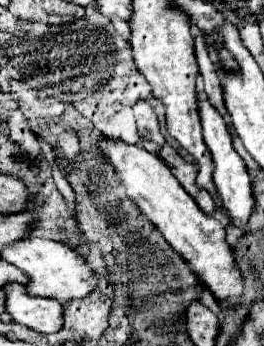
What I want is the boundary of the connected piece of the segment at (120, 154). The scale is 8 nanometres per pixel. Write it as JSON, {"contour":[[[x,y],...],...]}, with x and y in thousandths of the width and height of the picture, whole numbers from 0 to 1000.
{"contour":[[[379,399],[371,434],[409,462],[409,474],[424,474],[439,509],[470,532],[477,566],[614,671],[644,711],[720,763],[727,786],[765,809],[765,821],[795,832],[818,861],[864,861],[871,873],[894,873],[924,832],[909,780],[894,775],[871,711],[848,694],[864,630],[833,613],[818,613],[818,630],[765,613],[735,572],[697,555],[697,543],[674,532],[629,474],[538,422],[477,416],[424,399]]]}

